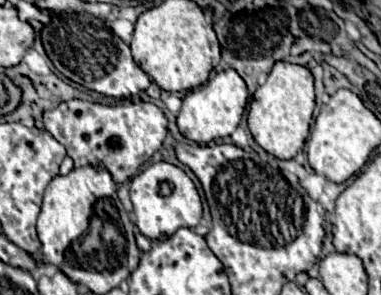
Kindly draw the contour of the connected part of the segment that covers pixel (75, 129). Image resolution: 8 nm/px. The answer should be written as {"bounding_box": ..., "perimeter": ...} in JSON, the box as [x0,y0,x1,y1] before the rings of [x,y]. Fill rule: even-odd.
{"bounding_box":[43,99,167,183],"perimeter":[[[81,99],[61,103],[57,109],[43,113],[45,129],[67,149],[75,167],[103,165],[115,183],[131,179],[143,163],[161,147],[167,135],[167,119],[153,103],[127,103],[127,105],[99,105]]]}

